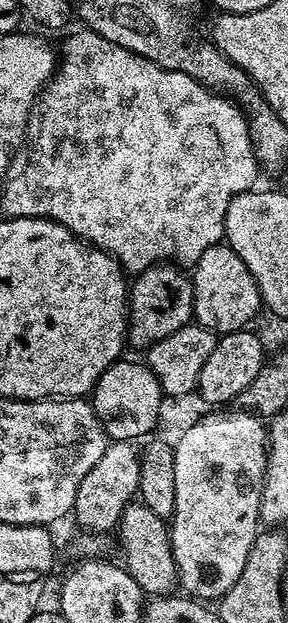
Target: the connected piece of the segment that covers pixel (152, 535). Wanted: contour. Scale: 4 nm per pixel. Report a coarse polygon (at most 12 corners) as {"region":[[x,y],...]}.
{"region":[[142,503],[117,526],[122,564],[151,597],[174,594],[179,572],[168,522]]}

